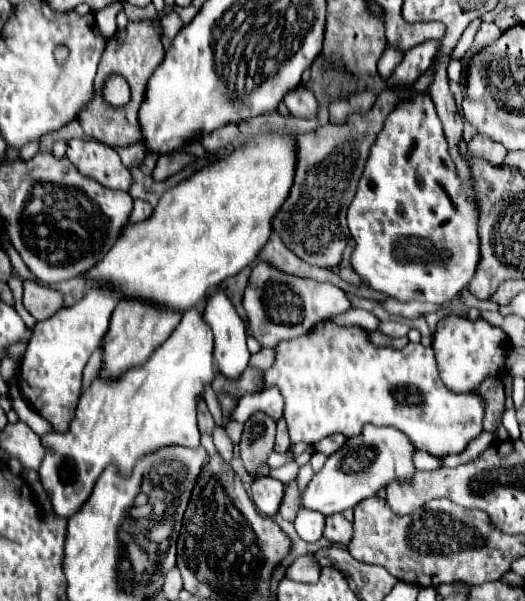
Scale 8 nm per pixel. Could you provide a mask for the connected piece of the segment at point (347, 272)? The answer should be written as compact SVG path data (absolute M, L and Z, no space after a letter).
M349 240L347 248L345 248L345 254L343 254L341 266L339 266L339 268L333 268L333 270L335 270L343 280L347 280L349 284L361 284L361 278L357 278L357 272L353 272L351 264L349 264L349 258L351 258L351 254L353 254L353 248L355 248L355 244L353 244L353 240Z

